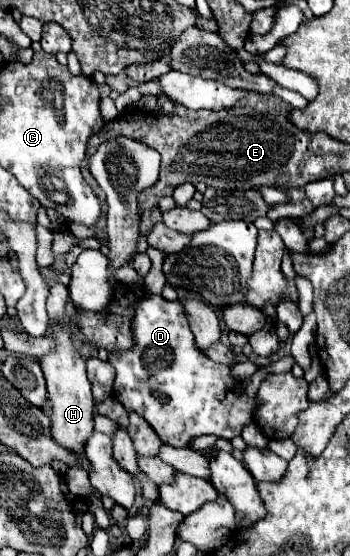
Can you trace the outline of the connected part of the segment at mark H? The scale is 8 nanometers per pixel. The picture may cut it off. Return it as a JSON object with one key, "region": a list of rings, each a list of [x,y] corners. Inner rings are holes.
{"region":[[[66,329],[56,331],[56,351],[46,355],[40,365],[48,385],[48,401],[52,403],[52,417],[50,417],[50,431],[52,439],[64,449],[74,451],[76,457],[84,457],[84,445],[94,431],[94,399],[90,391],[90,381],[86,377],[86,363],[80,353],[72,347],[70,335]]]}

